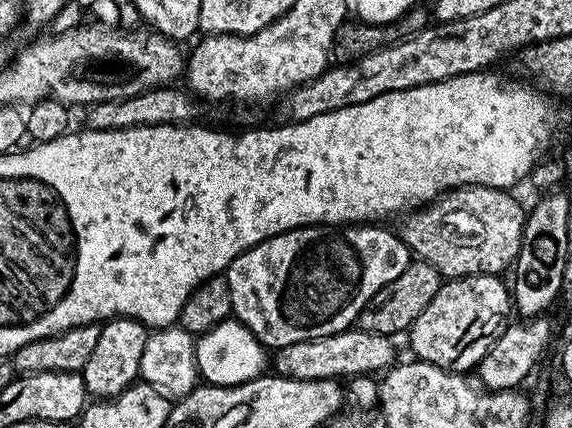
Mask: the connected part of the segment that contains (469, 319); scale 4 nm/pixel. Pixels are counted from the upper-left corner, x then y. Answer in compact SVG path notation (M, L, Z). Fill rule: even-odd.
M481 274L443 281L433 301L409 328L411 351L415 354L412 356L456 373L470 372L470 367L471 370L478 368L513 315L511 293L503 281L498 275Z

